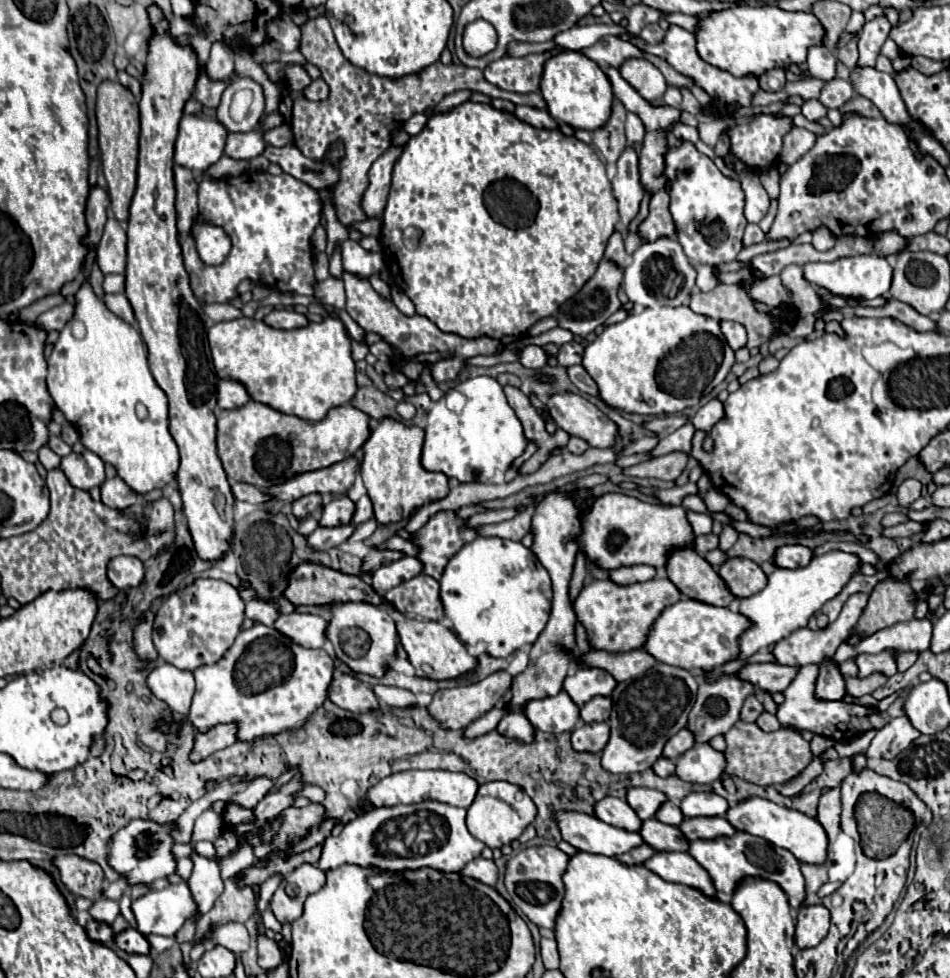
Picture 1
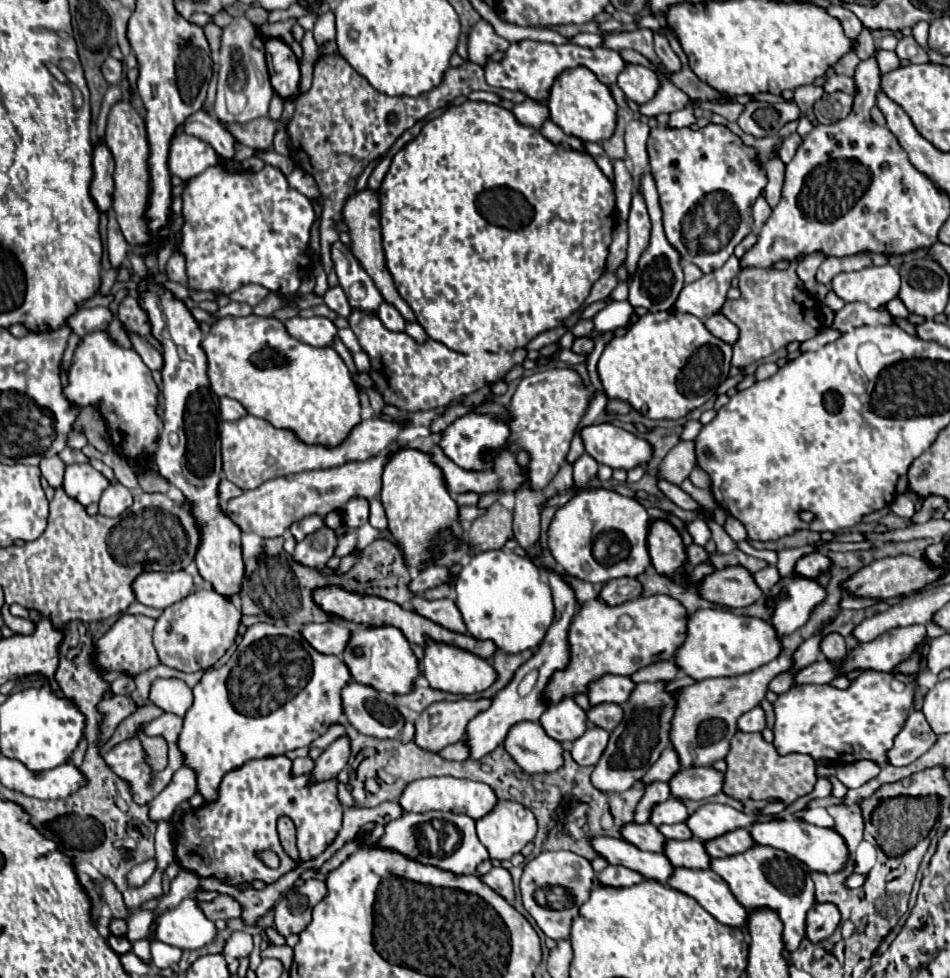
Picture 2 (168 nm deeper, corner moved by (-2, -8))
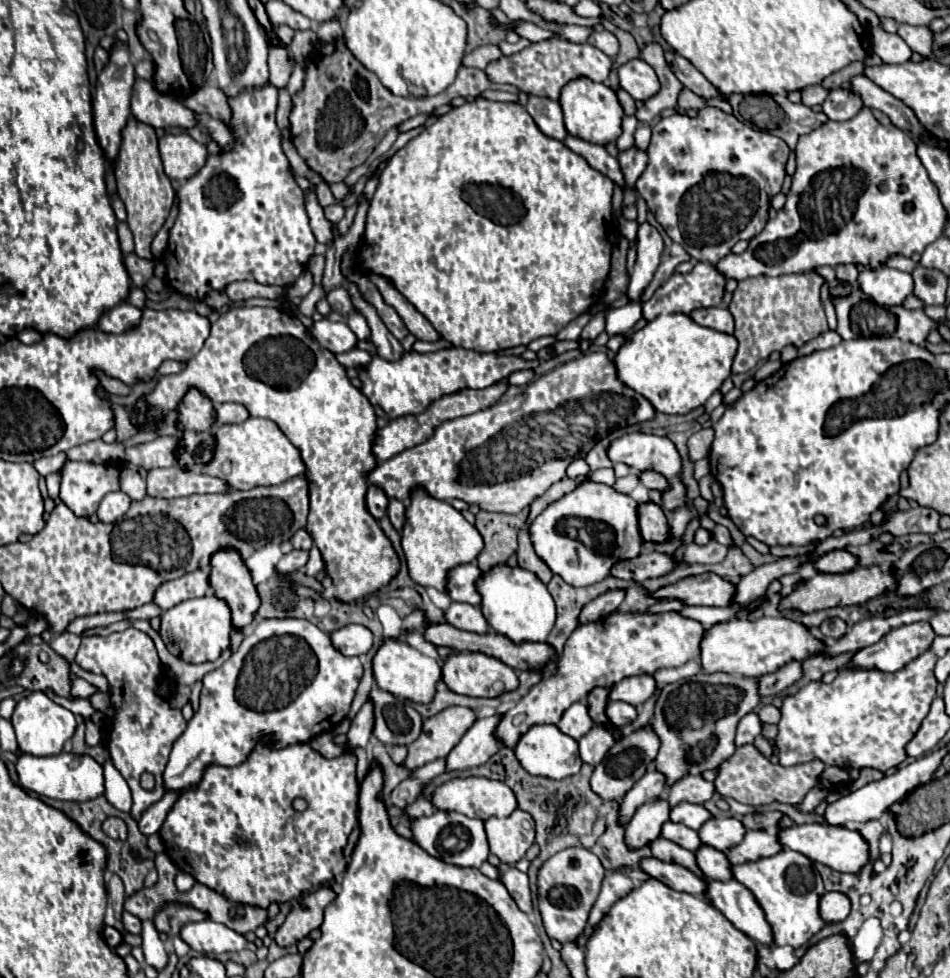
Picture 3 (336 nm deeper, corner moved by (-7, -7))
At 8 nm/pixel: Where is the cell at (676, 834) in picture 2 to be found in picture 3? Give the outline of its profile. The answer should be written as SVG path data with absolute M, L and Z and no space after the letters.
M666 822L662 826L662 834L660 836L668 838L670 842L676 842L678 846L682 846L682 848L686 848L690 852L696 852L702 846L696 830L684 826L684 824L676 824L676 822Z

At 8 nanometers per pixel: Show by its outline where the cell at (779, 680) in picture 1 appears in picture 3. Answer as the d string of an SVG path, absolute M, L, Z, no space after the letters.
M914 622L890 630L880 642L854 654L850 666L878 668L882 672L896 672L910 660L926 652L934 640L934 630L928 622Z

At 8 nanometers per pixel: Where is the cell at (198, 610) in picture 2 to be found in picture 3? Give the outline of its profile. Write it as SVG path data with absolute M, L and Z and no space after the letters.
M214 594L184 600L160 616L160 636L166 648L180 660L192 664L216 660L230 646L230 632L232 632L230 608L224 600L216 598Z

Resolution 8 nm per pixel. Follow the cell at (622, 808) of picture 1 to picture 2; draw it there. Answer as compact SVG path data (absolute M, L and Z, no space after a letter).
M635 821L623 823L619 833L625 841L633 843L635 847L639 847L643 851L655 851L655 853L663 851L665 839L653 823L635 823Z

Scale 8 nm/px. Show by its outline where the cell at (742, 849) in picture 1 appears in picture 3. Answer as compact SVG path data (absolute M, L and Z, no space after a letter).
M784 848L782 852L770 858L734 866L732 872L734 872L734 878L742 882L764 908L766 918L774 930L776 946L788 944L792 948L800 948L816 932L820 932L826 926L826 922L820 918L820 912L818 912L818 902L820 902L820 896L824 894L824 884L812 860L808 860L804 854Z

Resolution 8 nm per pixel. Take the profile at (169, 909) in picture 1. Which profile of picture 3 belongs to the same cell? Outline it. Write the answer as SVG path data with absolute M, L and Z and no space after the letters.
M212 920L190 922L182 928L180 936L196 952L222 954L222 952L236 952L236 950L244 950L244 948L248 948L252 952L256 950L254 942L248 942L242 934L230 930L224 924L212 922Z

